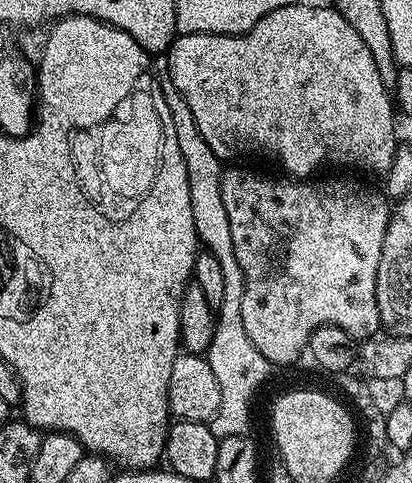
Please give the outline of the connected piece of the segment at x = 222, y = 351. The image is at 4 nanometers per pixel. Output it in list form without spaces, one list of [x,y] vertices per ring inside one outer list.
[[[168,70],[156,72],[157,84],[163,89],[163,97],[167,97],[167,109],[171,109],[171,121],[175,121],[175,137],[179,141],[179,149],[185,147],[183,161],[189,159],[187,177],[189,178],[189,218],[191,226],[197,231],[197,237],[204,250],[215,253],[216,260],[223,268],[223,301],[215,311],[215,326],[207,358],[215,378],[219,383],[219,393],[222,400],[219,403],[217,415],[211,426],[218,437],[226,435],[240,435],[246,430],[245,418],[249,415],[249,406],[257,395],[257,390],[269,379],[271,365],[251,345],[251,337],[247,337],[247,329],[243,329],[243,269],[239,268],[239,261],[235,259],[235,245],[229,247],[231,237],[231,221],[225,223],[227,209],[223,206],[223,191],[217,191],[221,186],[222,160],[213,163],[217,155],[211,152],[211,145],[203,140],[203,133],[199,133],[199,125],[195,125],[195,117],[191,117],[191,109],[187,109],[187,101],[175,89],[175,81],[171,81]]]

